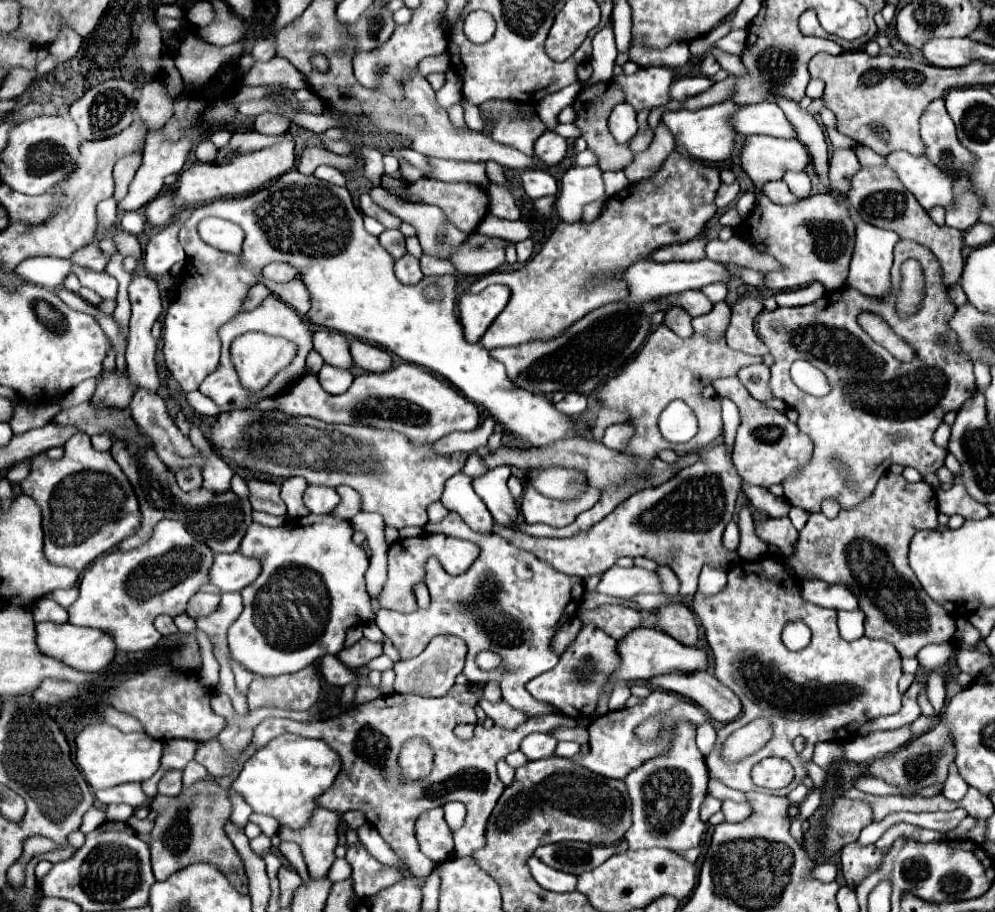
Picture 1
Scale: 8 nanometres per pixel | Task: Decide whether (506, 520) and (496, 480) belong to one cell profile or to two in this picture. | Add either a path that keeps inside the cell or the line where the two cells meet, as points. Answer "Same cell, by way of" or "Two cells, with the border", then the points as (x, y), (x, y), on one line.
Same cell, by way of (500, 515)

